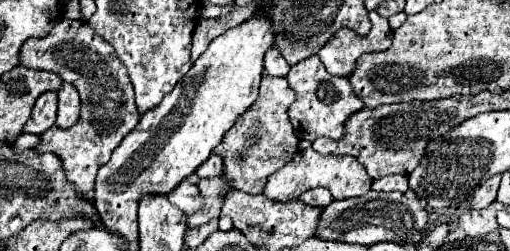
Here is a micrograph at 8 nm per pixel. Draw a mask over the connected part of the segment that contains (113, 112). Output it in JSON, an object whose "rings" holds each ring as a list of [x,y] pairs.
{"rings":[[[63,17],[47,37],[33,37],[23,43],[19,51],[19,65],[31,69],[33,61],[37,61],[37,69],[53,71],[63,81],[75,85],[81,95],[79,123],[67,131],[59,127],[47,129],[41,135],[37,151],[57,153],[63,159],[67,179],[75,183],[77,191],[83,191],[87,195],[93,189],[97,169],[109,161],[113,149],[141,119],[135,107],[133,85],[127,69],[119,63],[113,47],[103,37],[95,35],[95,31],[91,31],[85,21],[73,21],[67,17]]]}

